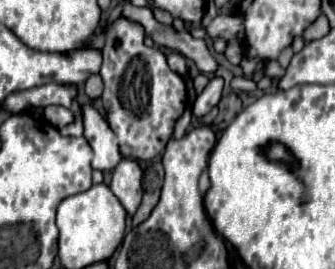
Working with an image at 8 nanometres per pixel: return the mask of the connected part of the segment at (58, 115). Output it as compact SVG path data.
M47 107L45 109L45 119L55 125L57 129L63 129L65 125L71 125L75 121L75 115L71 109L65 107Z

